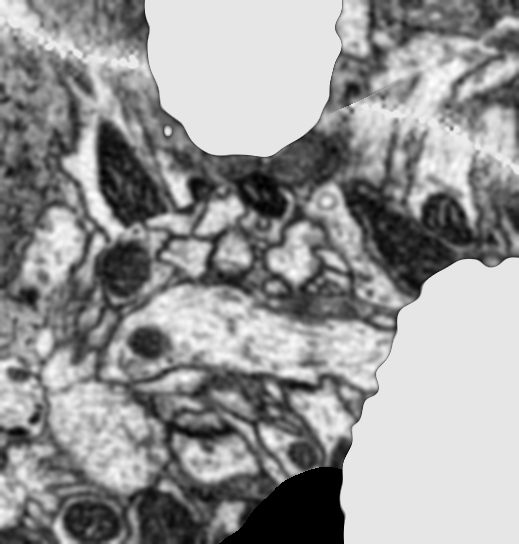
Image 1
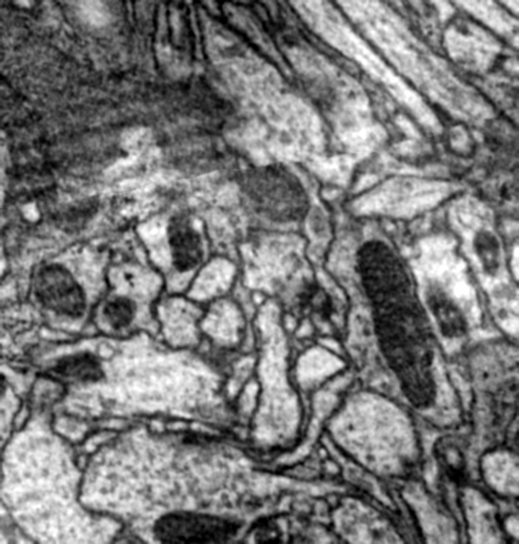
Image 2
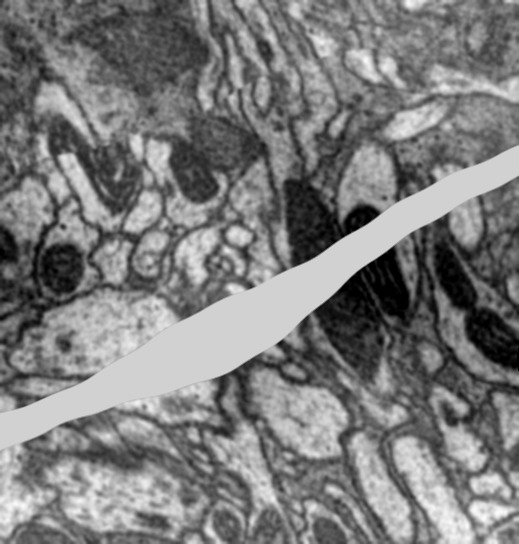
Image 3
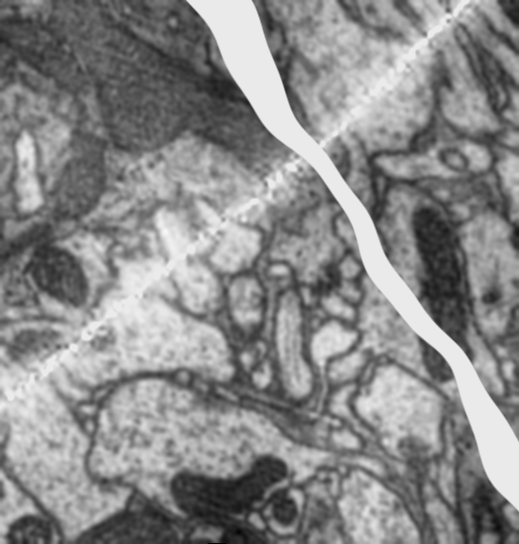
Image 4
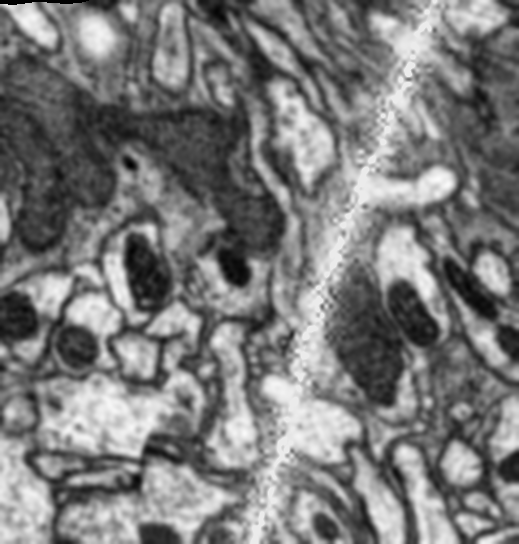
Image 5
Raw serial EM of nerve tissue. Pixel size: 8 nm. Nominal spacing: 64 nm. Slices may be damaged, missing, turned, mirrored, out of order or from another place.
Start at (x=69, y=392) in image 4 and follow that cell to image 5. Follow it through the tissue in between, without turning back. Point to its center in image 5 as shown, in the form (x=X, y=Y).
(x=53, y=467)

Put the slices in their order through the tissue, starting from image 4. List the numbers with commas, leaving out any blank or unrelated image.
4, 2, 5, 3, 1

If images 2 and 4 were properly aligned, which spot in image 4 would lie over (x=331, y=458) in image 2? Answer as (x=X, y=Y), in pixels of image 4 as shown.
(x=344, y=432)

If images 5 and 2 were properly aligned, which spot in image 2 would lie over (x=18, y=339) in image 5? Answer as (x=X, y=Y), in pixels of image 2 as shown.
(x=59, y=305)

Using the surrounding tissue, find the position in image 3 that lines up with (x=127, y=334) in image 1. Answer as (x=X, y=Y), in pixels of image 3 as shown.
(x=52, y=330)

